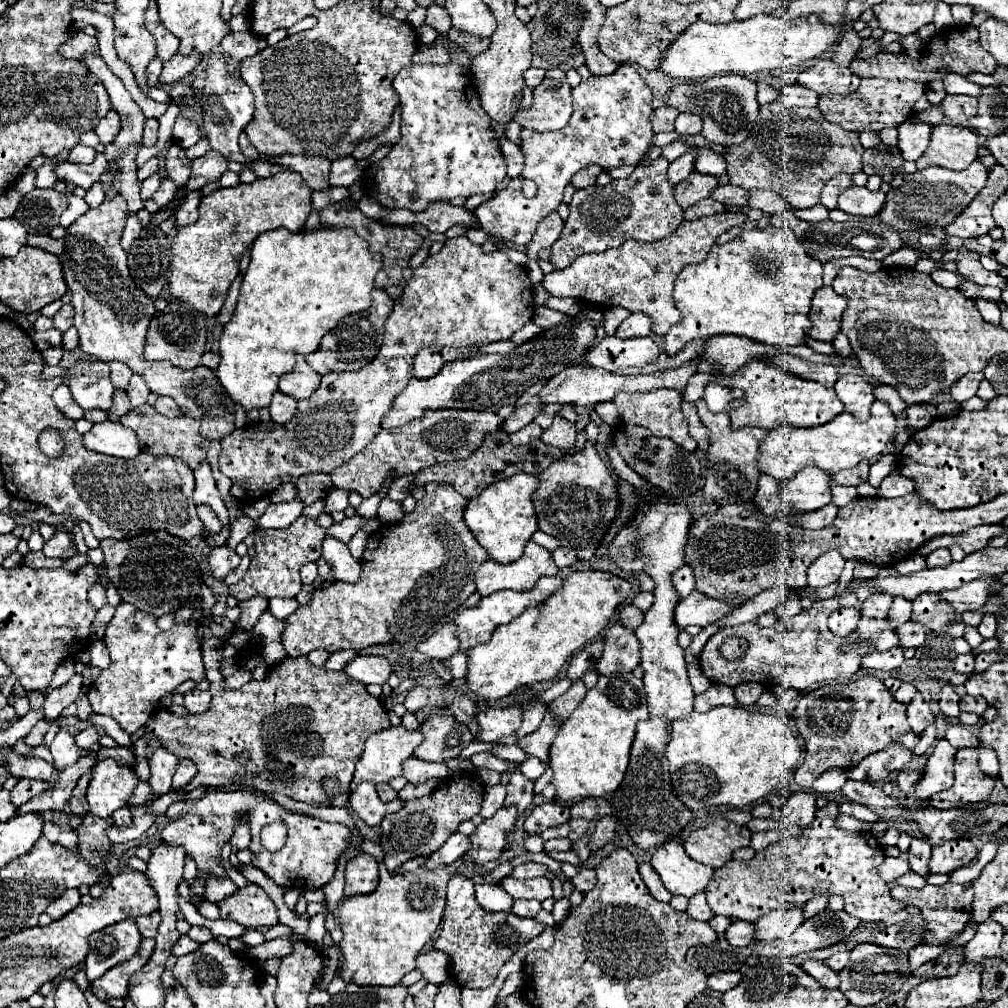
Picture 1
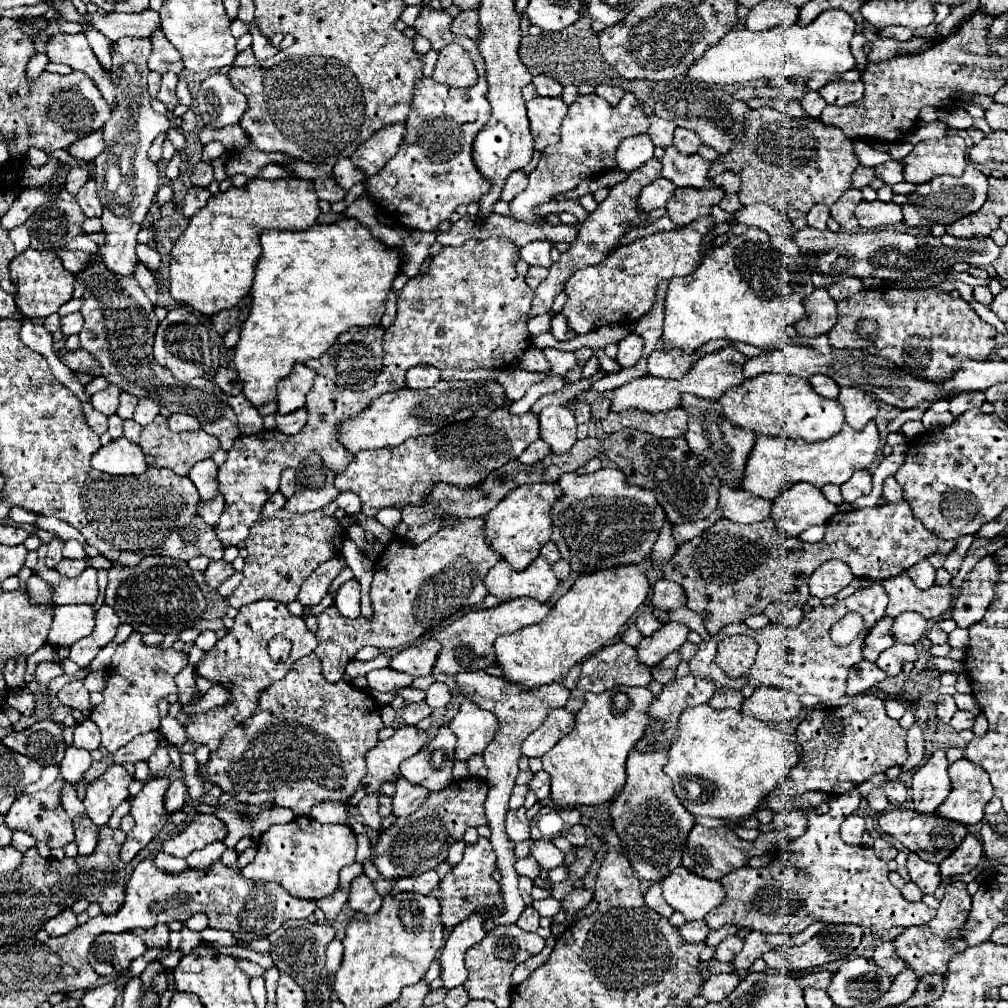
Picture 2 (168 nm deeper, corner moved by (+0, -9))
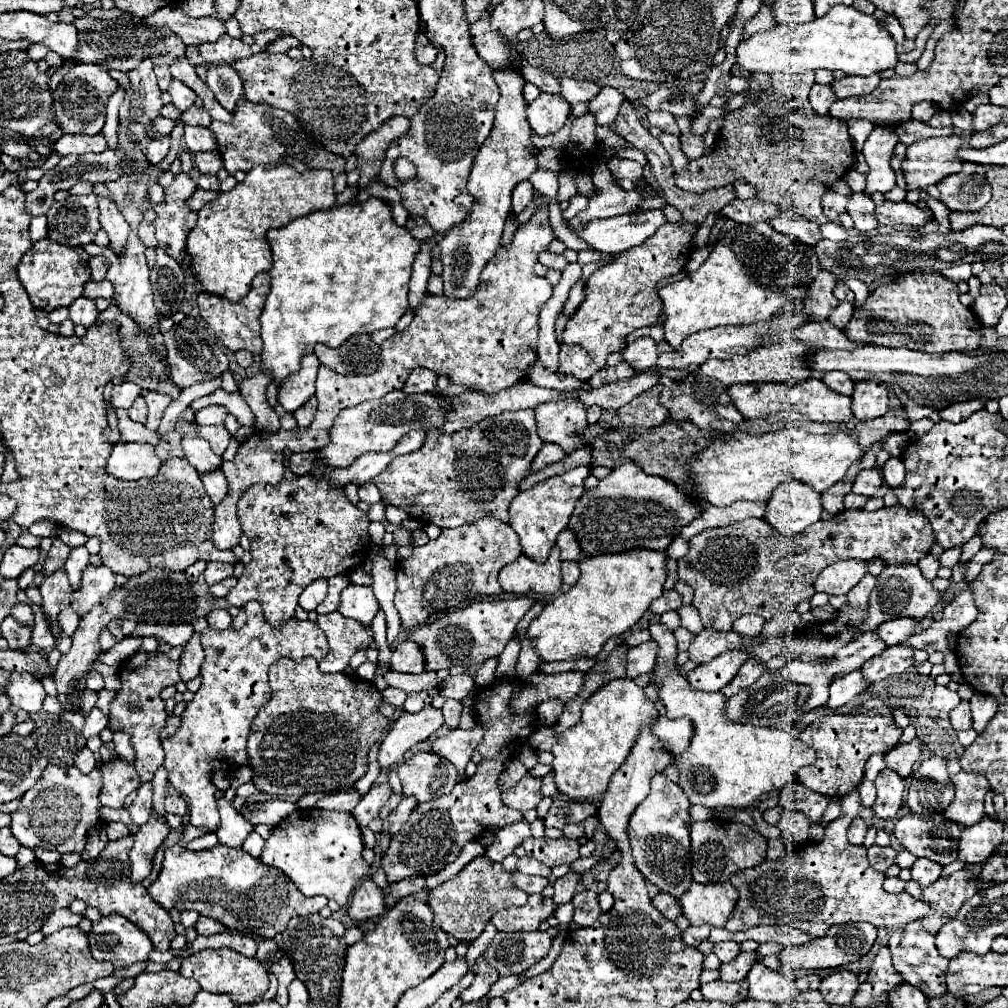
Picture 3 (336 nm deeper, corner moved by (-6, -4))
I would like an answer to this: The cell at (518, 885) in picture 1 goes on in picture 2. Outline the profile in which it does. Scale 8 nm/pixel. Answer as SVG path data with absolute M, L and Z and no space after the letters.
M551 896L545 900L533 900L531 906L535 906L535 910L539 910L539 914L547 916L547 918L553 918L561 910L561 902L551 898Z

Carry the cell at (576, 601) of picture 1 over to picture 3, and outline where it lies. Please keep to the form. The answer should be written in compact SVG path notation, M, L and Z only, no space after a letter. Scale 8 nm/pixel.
M635 549L581 559L579 581L567 593L547 603L527 627L527 639L533 643L541 661L579 661L595 657L607 639L629 631L649 609L651 601L663 593L665 557L665 551Z

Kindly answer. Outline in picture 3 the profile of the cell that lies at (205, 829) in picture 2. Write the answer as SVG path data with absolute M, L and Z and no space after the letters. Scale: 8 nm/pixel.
M249 601L243 611L247 613L247 623L241 631L205 629L201 635L205 649L205 659L201 663L203 683L193 701L187 703L177 733L163 739L163 765L169 773L169 781L189 805L189 823L195 827L205 827L209 833L219 831L221 823L219 809L215 805L217 789L211 785L211 771L235 771L237 767L247 765L245 747L251 721L271 699L271 689L267 683L269 667L281 657L299 661L311 655L321 661L329 651L327 637L315 621L291 617L289 621L273 627L265 621L257 601Z

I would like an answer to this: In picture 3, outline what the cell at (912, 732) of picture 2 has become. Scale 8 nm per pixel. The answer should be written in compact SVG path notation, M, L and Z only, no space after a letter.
M913 739L909 743L901 743L897 745L893 751L885 753L885 763L889 769L895 769L901 777L911 775L915 761L921 755L921 739Z

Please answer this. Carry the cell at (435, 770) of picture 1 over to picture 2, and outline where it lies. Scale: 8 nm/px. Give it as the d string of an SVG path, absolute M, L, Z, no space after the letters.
M397 780L395 786L397 786L397 792L393 796L393 812L391 814L397 818L413 814L429 796L427 790L423 790L419 786L409 786L409 782L403 782L403 780Z

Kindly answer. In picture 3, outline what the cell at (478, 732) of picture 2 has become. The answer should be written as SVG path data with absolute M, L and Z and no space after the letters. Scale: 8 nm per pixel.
M475 719L475 727L473 729L453 729L447 737L441 737L441 739L435 741L431 745L431 751L435 751L437 755L445 757L459 771L463 771L467 761L471 759L471 753L479 745L483 733L485 733L483 725L479 725L477 719Z

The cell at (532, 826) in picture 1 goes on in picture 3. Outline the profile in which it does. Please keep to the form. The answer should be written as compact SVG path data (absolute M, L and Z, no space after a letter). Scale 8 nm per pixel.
M555 799L547 817L545 817L545 827L565 827L567 823L581 823L587 817L595 815L597 807L595 803L589 801L565 801L565 799Z

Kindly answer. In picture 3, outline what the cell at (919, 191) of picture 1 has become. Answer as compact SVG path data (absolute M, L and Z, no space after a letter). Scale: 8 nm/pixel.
M965 163L961 173L945 177L937 183L937 189L947 209L957 213L979 211L991 199L991 185L985 177L985 169L977 163Z

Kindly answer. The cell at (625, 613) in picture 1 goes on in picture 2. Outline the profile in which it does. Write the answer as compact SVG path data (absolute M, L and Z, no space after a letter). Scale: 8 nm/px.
M629 624L629 628L623 632L623 636L621 636L621 640L625 642L625 644L629 644L629 646L637 646L639 642L641 642L641 632L639 632L639 628L635 626L635 624Z

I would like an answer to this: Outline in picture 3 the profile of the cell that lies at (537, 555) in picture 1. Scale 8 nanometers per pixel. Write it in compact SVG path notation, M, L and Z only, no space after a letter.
M555 545L545 563L535 563L527 557L519 557L513 563L505 565L499 573L499 583L505 593L525 595L553 595L561 589L561 559L559 547Z

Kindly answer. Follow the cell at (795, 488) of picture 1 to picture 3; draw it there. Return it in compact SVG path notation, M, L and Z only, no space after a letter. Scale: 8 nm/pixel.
M785 481L777 491L773 491L763 519L769 521L781 535L795 537L809 525L817 523L821 513L821 495L813 487L801 481Z

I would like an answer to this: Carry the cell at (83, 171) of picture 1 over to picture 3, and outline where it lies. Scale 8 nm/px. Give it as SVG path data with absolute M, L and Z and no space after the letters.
M97 195L97 201L99 201L99 211L101 211L99 223L107 231L113 251L119 253L127 241L127 235L131 233L131 227L127 225L125 217L119 213L119 209L115 207L115 203L109 197Z

